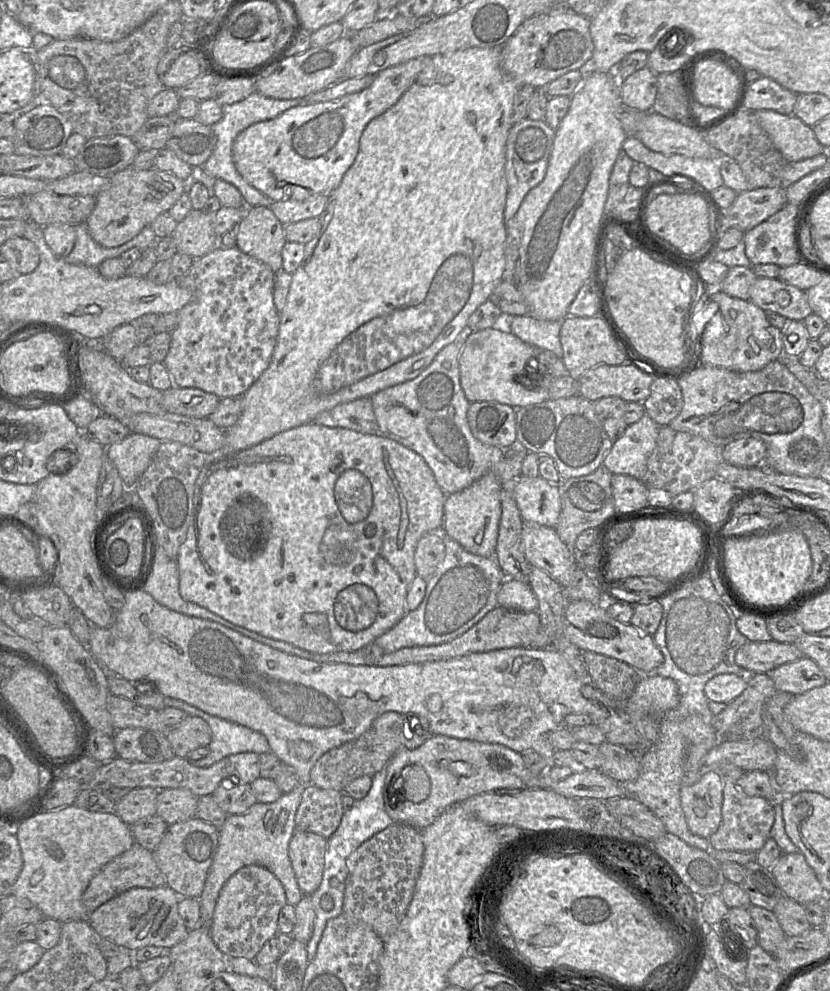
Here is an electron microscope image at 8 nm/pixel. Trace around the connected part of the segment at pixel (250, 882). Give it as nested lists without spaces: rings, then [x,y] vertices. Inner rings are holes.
[[[247,865],[223,885],[214,908],[209,931],[216,947],[227,958],[255,960],[266,941],[278,934],[278,916],[287,904],[281,882],[267,868]]]

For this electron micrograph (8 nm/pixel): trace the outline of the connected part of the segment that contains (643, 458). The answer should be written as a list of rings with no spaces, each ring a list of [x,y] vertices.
[[[645,412],[642,418],[628,425],[624,434],[613,442],[605,456],[604,465],[612,474],[624,474],[643,479],[660,426]]]

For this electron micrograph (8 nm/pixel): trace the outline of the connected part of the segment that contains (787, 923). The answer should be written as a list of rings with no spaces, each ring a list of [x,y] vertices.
[[[785,895],[778,901],[772,911],[786,937],[800,936],[811,929],[803,905]]]

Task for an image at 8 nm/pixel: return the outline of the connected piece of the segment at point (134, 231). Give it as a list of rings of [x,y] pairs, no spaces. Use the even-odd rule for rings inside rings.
[[[129,167],[109,177],[96,197],[92,213],[86,219],[91,237],[100,245],[113,248],[136,237],[161,213],[168,211],[186,191],[187,182],[156,168],[136,170]]]

